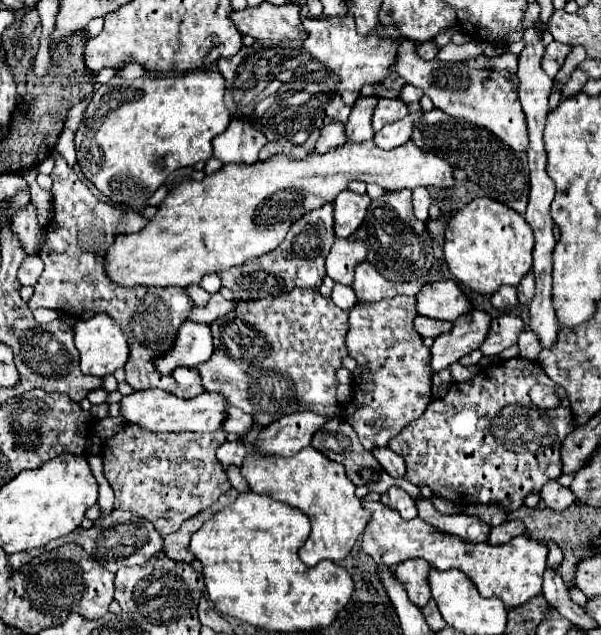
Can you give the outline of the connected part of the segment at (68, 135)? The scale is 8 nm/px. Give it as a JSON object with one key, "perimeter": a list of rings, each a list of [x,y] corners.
{"perimeter":[[[62,131],[62,133],[60,133],[60,139],[58,139],[58,143],[56,143],[56,151],[68,161],[70,167],[74,167],[77,162],[74,137],[75,134],[72,133],[72,131]]]}

